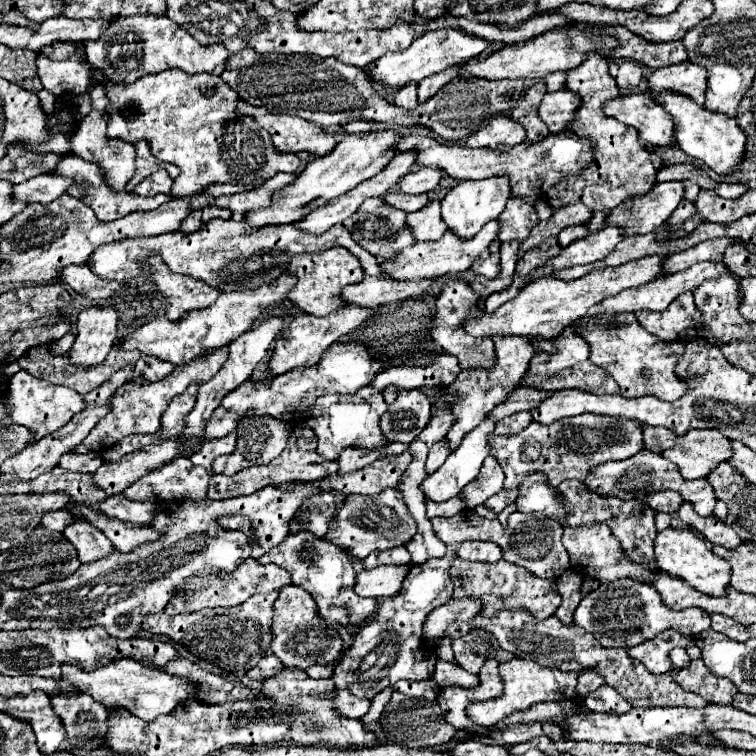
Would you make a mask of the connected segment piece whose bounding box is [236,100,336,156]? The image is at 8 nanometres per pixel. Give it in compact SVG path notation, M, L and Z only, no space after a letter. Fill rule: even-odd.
M240 100L236 112L242 116L252 116L264 130L270 132L274 146L280 152L312 152L314 156L326 156L334 150L334 136L314 126L314 122L304 120L300 116L288 114L272 114L262 106L250 106Z

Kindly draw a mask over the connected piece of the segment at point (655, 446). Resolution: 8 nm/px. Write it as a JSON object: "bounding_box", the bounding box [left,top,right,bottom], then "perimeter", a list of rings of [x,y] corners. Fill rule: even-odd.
{"bounding_box":[642,424,676,454],"perimeter":[[[642,424],[642,432],[644,432],[644,448],[648,448],[650,452],[662,454],[666,448],[672,448],[676,444],[676,434],[670,428]]]}

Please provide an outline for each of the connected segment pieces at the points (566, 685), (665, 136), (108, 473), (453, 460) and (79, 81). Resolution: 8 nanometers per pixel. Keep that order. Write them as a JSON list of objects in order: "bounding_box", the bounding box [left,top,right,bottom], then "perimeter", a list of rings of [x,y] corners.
[{"bounding_box":[466,658,578,726],"perimeter":[[[512,658],[510,662],[500,664],[500,678],[504,684],[504,692],[496,700],[472,702],[466,706],[466,716],[480,726],[494,726],[504,720],[512,712],[528,710],[538,702],[554,702],[554,700],[578,700],[576,696],[576,672],[560,672],[556,668],[542,668],[536,662]]]},{"bounding_box":[604,92,676,148],"perimeter":[[[642,92],[610,100],[608,104],[604,104],[604,114],[616,118],[626,126],[636,128],[644,142],[658,148],[670,146],[676,134],[676,124],[672,116],[668,116],[668,112],[664,112],[660,104],[652,102],[652,98]]]},{"bounding_box":[94,438,180,496],"perimeter":[[[170,438],[164,444],[142,448],[140,452],[132,452],[124,456],[124,460],[116,460],[116,464],[104,462],[94,474],[94,484],[102,488],[108,496],[120,494],[124,488],[134,484],[146,472],[160,468],[180,456],[180,438]]]},{"bounding_box":[422,418,496,502],"perimeter":[[[486,418],[476,430],[472,430],[468,436],[464,436],[462,444],[448,456],[448,460],[434,474],[428,474],[426,476],[426,480],[422,482],[422,490],[424,490],[426,498],[432,498],[436,502],[444,502],[444,500],[460,494],[460,490],[478,476],[478,470],[480,470],[484,458],[490,454],[488,438],[494,432],[494,426],[496,426],[496,420]]]},{"bounding_box":[36,42,90,102],"perimeter":[[[74,42],[76,50],[68,60],[52,60],[38,54],[36,68],[42,86],[58,96],[62,102],[74,102],[78,96],[86,94],[90,86],[90,66],[84,58],[84,42]]]}]

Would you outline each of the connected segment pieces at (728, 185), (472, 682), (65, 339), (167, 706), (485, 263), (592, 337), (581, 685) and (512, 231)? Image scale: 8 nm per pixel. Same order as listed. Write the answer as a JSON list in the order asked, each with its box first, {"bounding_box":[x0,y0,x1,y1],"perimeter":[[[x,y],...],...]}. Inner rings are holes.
[{"bounding_box":[712,182,748,198],"perimeter":[[[714,182],[714,188],[712,188],[718,196],[722,198],[740,198],[740,194],[744,194],[748,190],[748,184],[744,182]]]},{"bounding_box":[434,660,478,688],"perimeter":[[[438,660],[436,664],[436,672],[434,672],[434,680],[438,682],[438,686],[452,686],[452,684],[460,684],[466,688],[472,688],[478,684],[478,676],[464,672],[464,668],[460,668],[456,662],[444,662]]]},{"bounding_box":[52,333,75,354],"perimeter":[[[67,333],[61,339],[52,344],[52,352],[54,354],[63,354],[70,350],[75,341],[75,336],[72,333]]]},{"bounding_box":[62,660,194,720],"perimeter":[[[112,660],[112,664],[104,664],[104,668],[96,668],[96,672],[84,672],[74,664],[64,664],[62,680],[76,684],[76,690],[88,692],[96,702],[108,708],[124,706],[142,720],[154,720],[158,714],[172,712],[180,700],[186,700],[188,696],[194,698],[194,690],[186,680],[136,664],[136,660]]]},{"bounding_box":[472,252,500,278],"perimeter":[[[492,252],[486,260],[474,260],[472,270],[480,276],[486,276],[486,278],[498,276],[500,274],[500,256],[498,256],[498,252]]]},{"bounding_box":[580,314,688,402],"perimeter":[[[624,314],[616,318],[616,326],[618,328],[608,328],[606,324],[598,324],[598,320],[590,320],[588,326],[580,330],[584,340],[590,344],[590,362],[604,368],[608,376],[612,376],[618,384],[620,394],[626,398],[650,394],[668,402],[678,400],[684,394],[684,388],[688,388],[688,384],[684,384],[684,380],[676,376],[676,362],[680,360],[682,352],[674,350],[670,354],[658,354],[652,358],[652,348],[638,346],[642,342],[646,344],[646,330],[638,324],[634,314]]]},{"bounding_box":[578,670,604,696],"perimeter":[[[582,670],[578,674],[578,696],[588,696],[592,690],[596,690],[598,686],[604,684],[604,676],[600,676],[600,672],[596,670]]]},{"bounding_box":[498,196,538,242],"perimeter":[[[512,196],[504,208],[504,212],[498,216],[498,220],[502,222],[498,240],[500,242],[524,242],[530,234],[530,230],[534,228],[534,224],[538,222],[538,214],[534,210],[534,206],[522,198]]]}]

